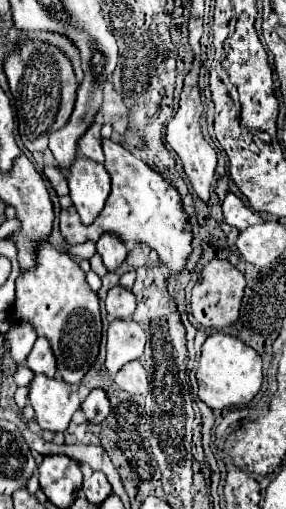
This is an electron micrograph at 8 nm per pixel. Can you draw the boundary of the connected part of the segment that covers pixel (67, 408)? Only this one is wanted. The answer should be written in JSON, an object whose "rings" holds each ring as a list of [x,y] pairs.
{"rings":[[[35,375],[29,383],[29,403],[35,409],[35,419],[41,429],[65,431],[73,413],[79,409],[79,395],[63,381]]]}

